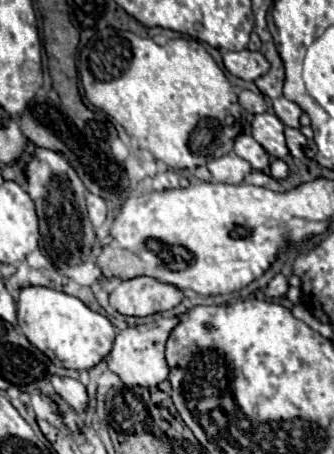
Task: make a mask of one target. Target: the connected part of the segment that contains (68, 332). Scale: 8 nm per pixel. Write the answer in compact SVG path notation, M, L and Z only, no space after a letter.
M43 286L23 288L19 294L17 318L21 334L25 334L33 346L47 354L55 366L91 370L105 360L113 348L115 326L103 314L89 310L81 300L65 292Z

